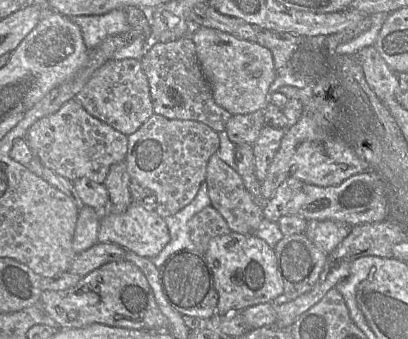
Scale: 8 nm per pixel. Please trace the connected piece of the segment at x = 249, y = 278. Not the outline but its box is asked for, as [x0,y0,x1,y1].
[205,232,283,317]

